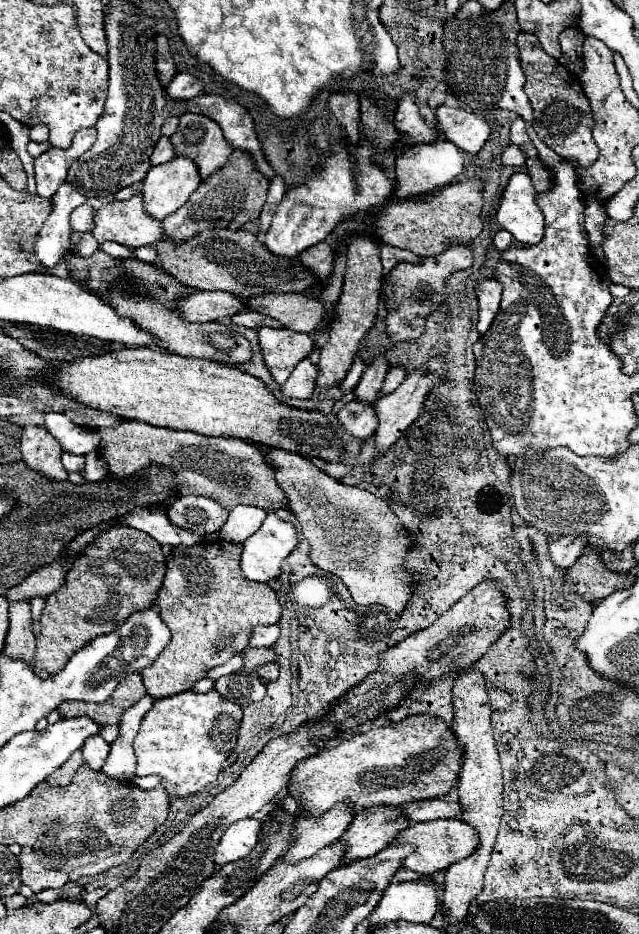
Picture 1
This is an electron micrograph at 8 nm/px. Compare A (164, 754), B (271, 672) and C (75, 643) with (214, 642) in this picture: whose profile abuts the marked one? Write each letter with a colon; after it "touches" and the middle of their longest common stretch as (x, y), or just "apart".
A: touches (173, 694)
B: apart
C: touches (163, 580)

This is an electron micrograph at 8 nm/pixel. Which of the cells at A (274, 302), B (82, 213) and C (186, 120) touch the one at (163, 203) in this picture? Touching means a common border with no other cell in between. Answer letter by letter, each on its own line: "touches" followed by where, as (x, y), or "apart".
A: apart
B: apart
C: touches (193, 164)

